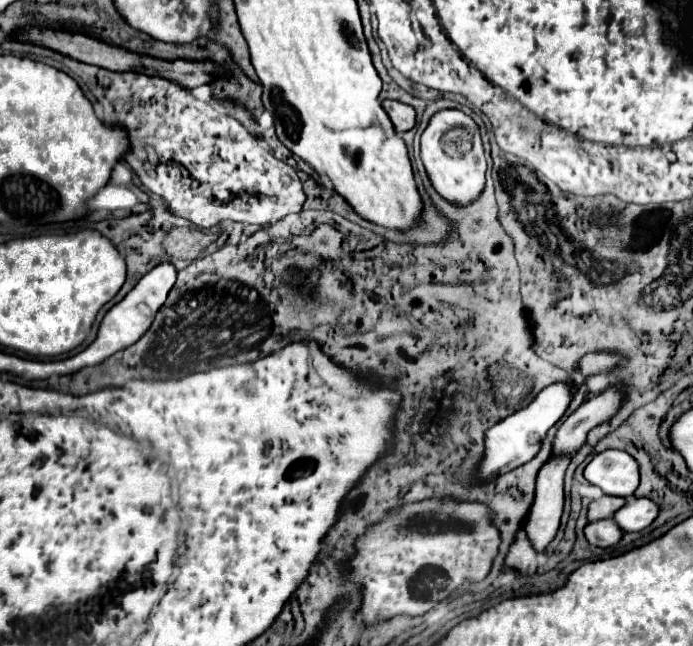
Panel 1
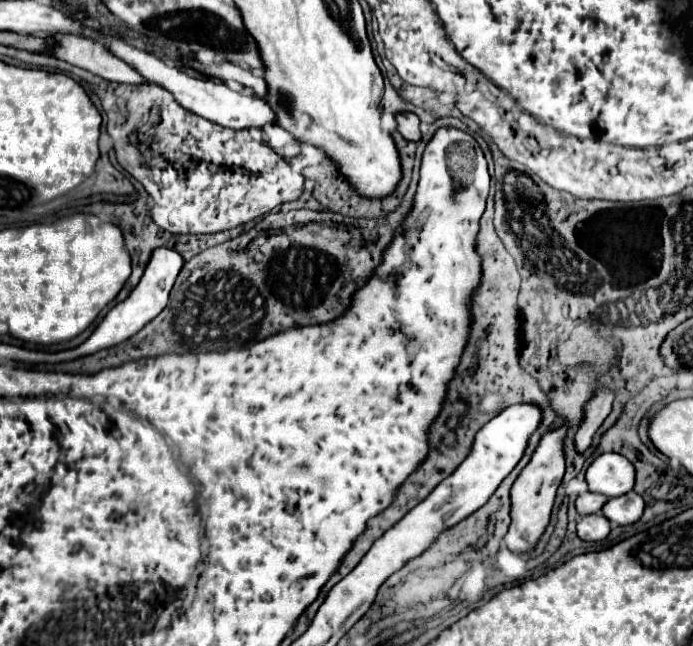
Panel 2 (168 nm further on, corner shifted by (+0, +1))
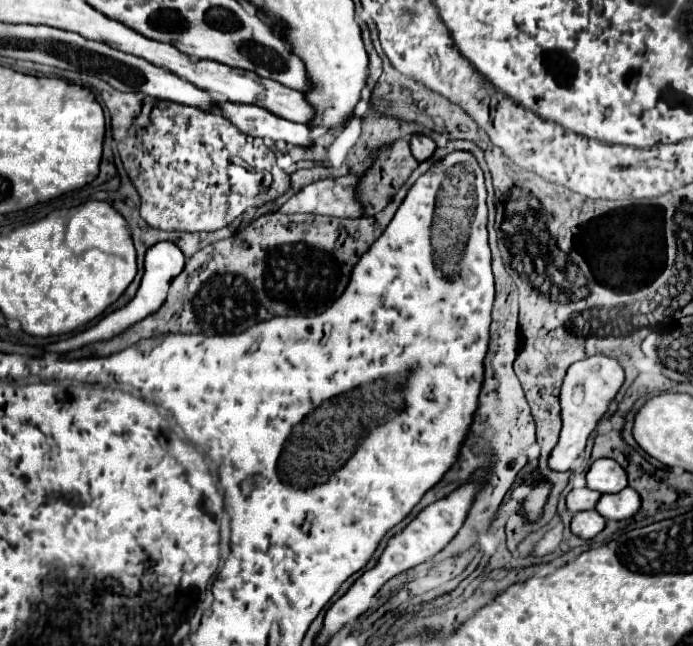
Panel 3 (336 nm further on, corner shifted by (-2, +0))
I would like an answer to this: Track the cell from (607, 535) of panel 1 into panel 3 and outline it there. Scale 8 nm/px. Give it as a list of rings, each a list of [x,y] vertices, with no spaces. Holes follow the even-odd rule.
[[[581,511],[571,521],[573,535],[581,539],[593,539],[603,529],[605,529],[605,519],[597,511]]]

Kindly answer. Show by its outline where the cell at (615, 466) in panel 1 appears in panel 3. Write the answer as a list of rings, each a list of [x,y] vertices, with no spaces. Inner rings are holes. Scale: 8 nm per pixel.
[[[597,459],[587,471],[587,487],[599,493],[619,493],[627,487],[627,471],[613,459]]]

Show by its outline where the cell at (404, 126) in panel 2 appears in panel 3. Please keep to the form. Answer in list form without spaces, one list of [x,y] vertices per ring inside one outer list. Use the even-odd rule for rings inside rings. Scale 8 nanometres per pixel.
[[[413,135],[409,143],[411,143],[411,153],[415,155],[417,161],[425,161],[435,151],[435,141],[427,135]]]

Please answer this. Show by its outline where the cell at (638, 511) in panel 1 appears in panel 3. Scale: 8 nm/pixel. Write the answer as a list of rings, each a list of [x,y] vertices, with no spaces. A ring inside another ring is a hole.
[[[625,487],[623,491],[619,491],[615,495],[601,495],[601,499],[597,503],[599,515],[603,515],[605,519],[611,519],[611,521],[631,519],[639,511],[639,507],[641,507],[641,499],[631,487]]]

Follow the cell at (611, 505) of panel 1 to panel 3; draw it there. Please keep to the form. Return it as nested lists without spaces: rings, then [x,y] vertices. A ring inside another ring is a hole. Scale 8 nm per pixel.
[[[573,489],[573,491],[567,495],[567,509],[569,509],[571,513],[595,509],[599,497],[601,497],[601,493],[591,491],[591,489]]]

